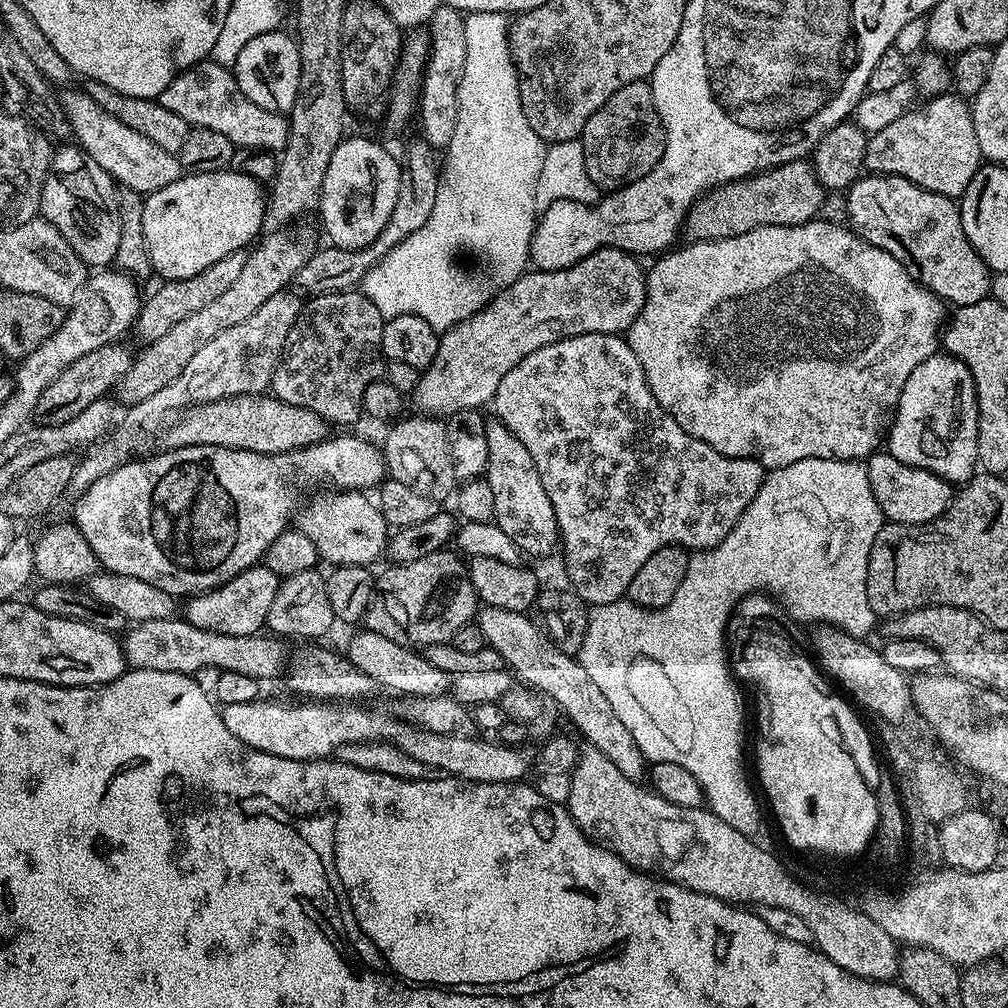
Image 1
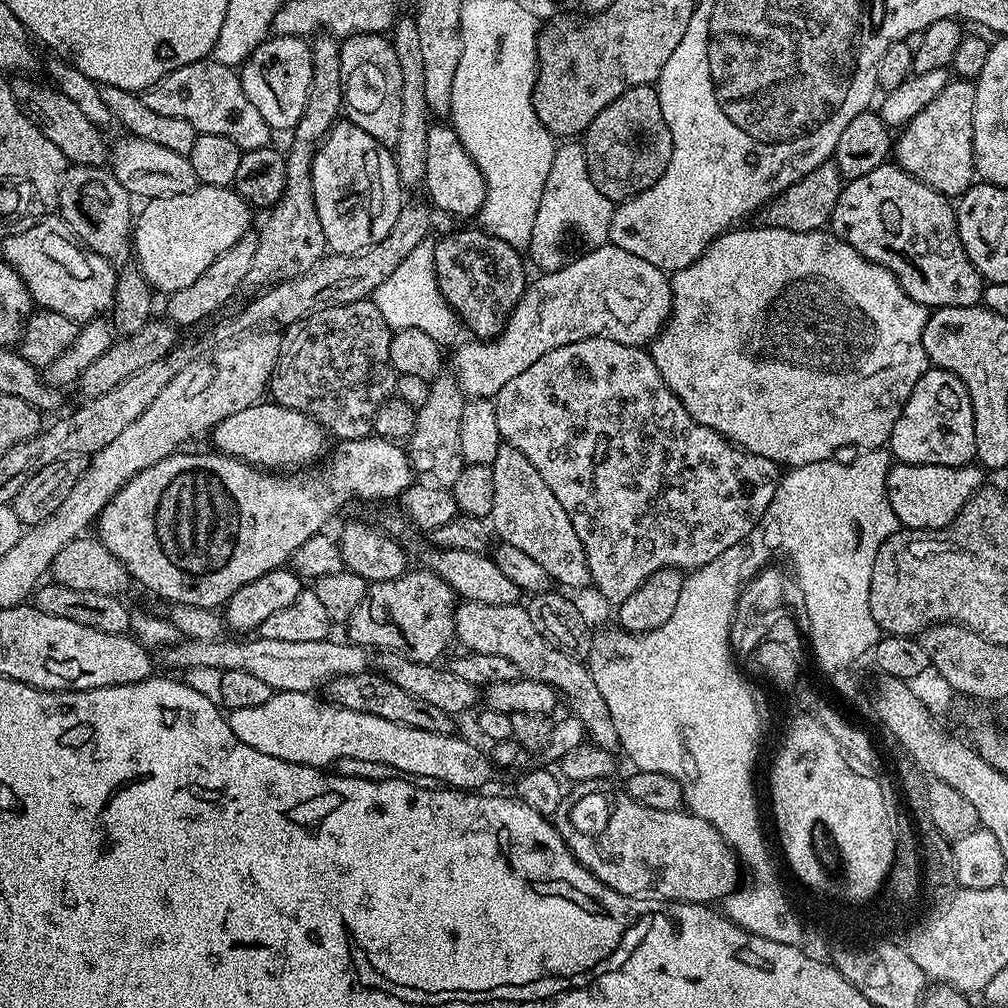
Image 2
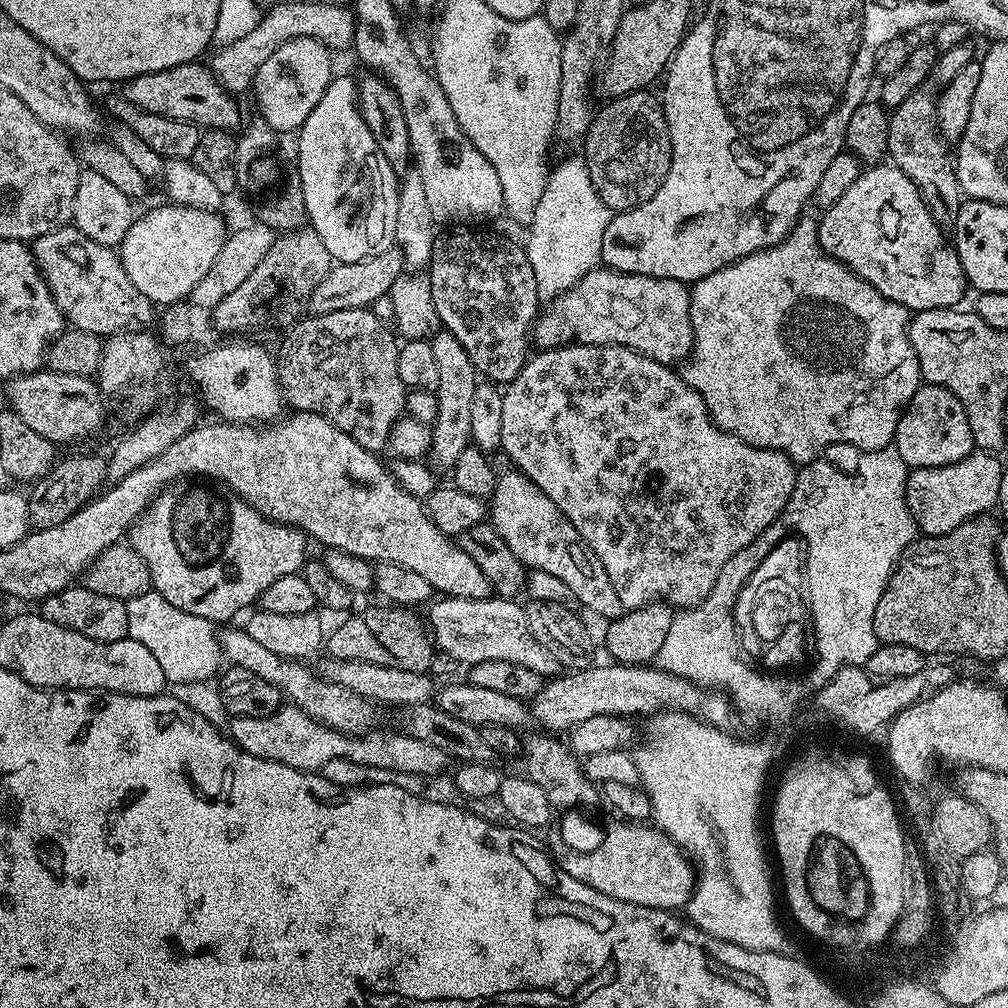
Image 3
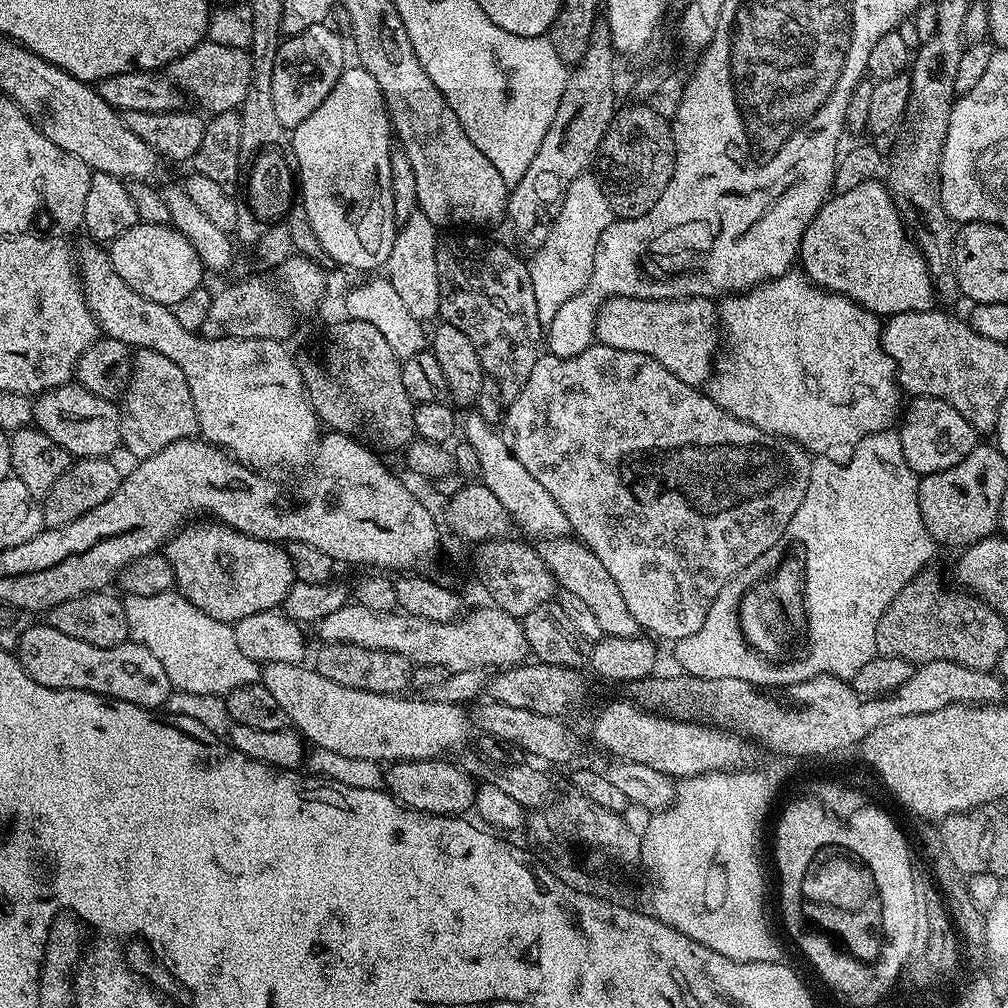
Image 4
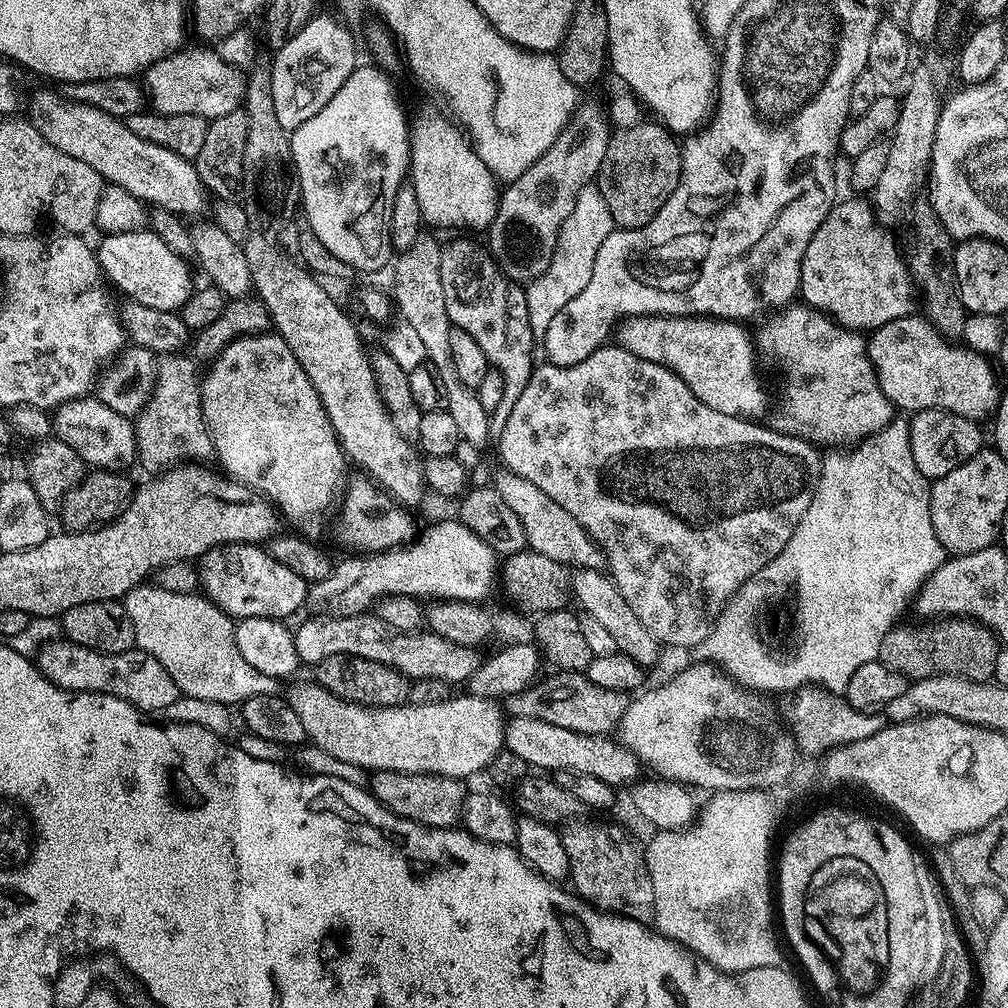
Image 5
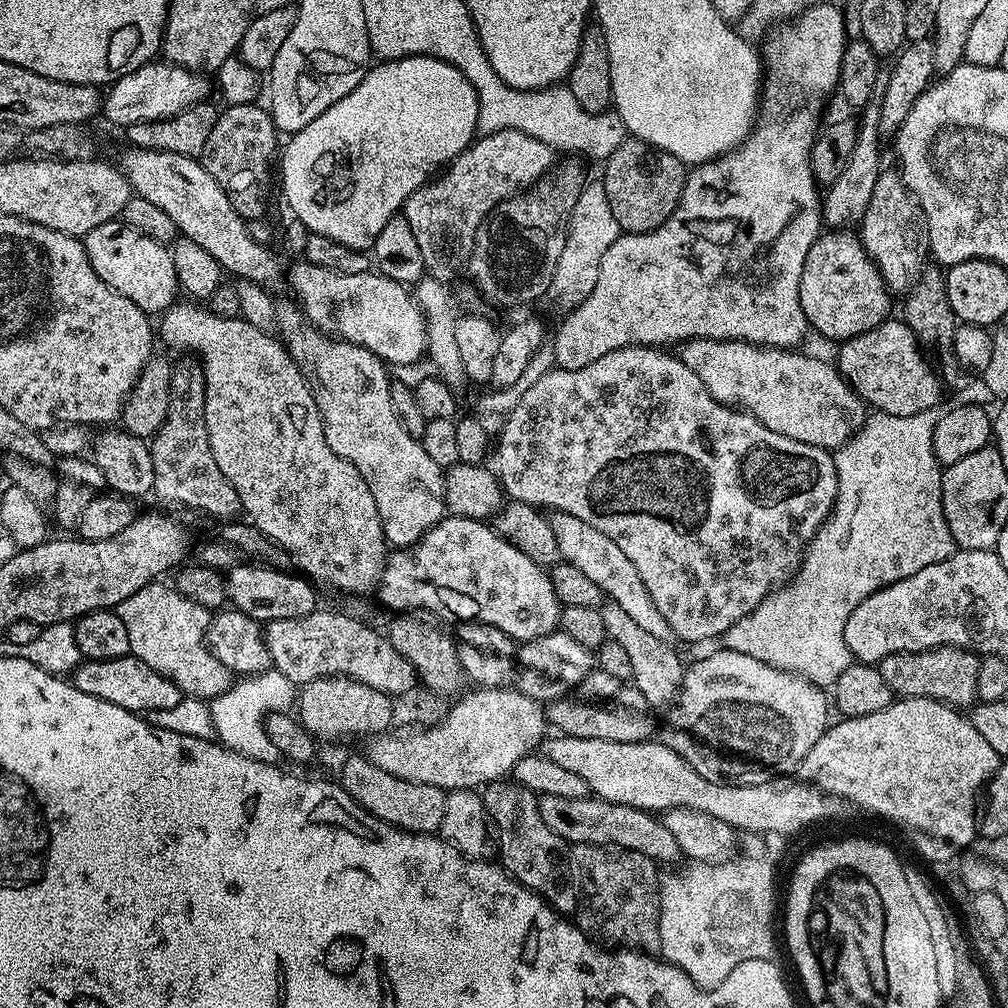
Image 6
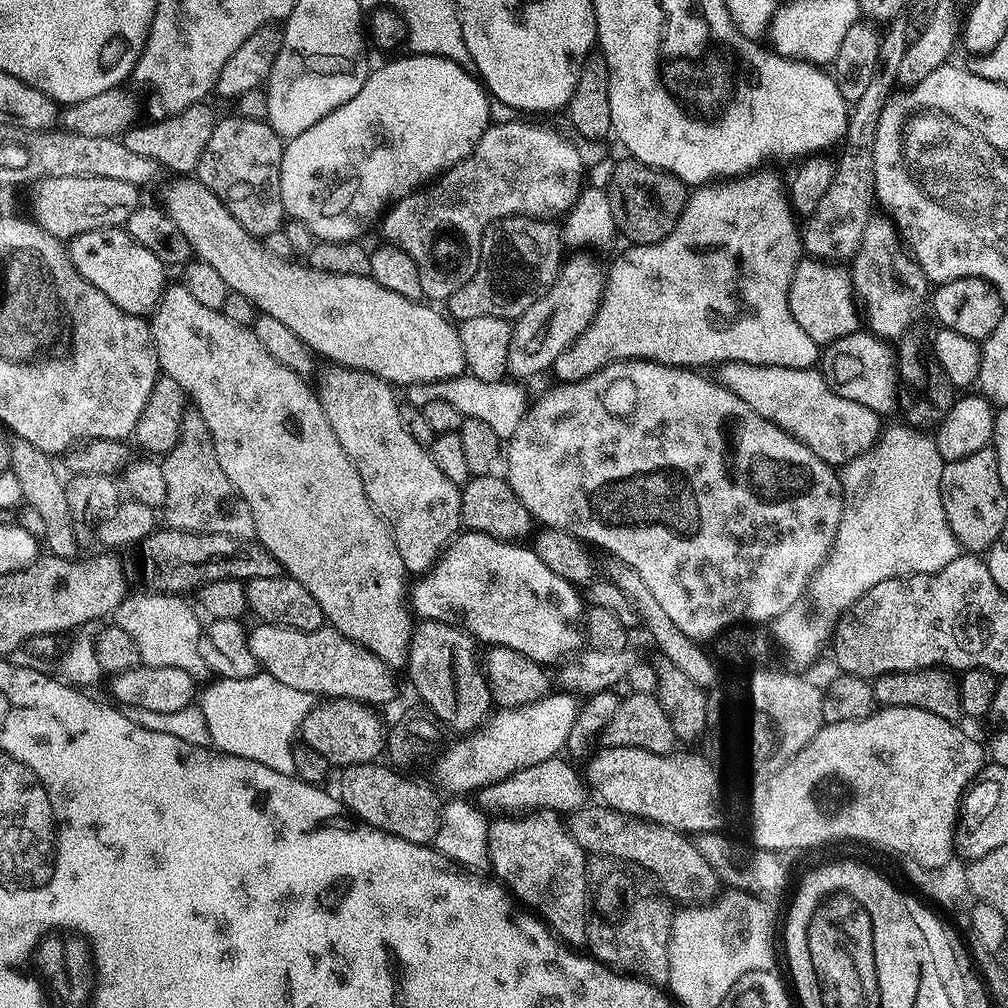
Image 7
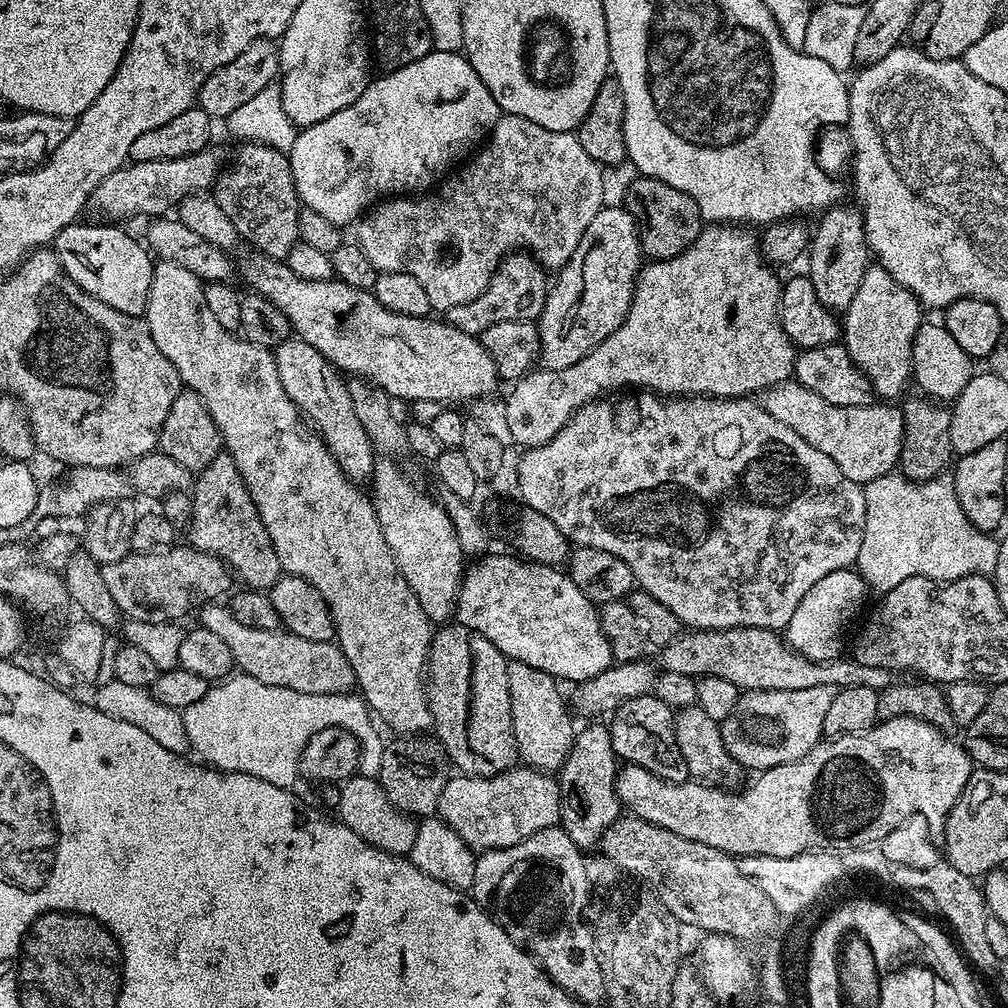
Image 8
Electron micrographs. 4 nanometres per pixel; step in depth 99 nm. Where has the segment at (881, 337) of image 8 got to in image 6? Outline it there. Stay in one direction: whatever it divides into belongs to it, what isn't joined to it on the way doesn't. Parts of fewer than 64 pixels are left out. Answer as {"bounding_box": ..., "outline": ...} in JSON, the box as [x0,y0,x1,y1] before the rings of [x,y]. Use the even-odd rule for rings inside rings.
{"bounding_box":[858,171,924,294],"outline":[[[881,171],[874,185],[874,190],[863,214],[862,221],[858,224],[858,235],[863,242],[863,248],[876,264],[876,268],[883,276],[889,291],[896,294],[907,291],[918,281],[923,272],[924,262],[917,246],[912,243],[910,226],[912,218],[916,218],[918,209],[911,193],[905,187],[897,171]]]}

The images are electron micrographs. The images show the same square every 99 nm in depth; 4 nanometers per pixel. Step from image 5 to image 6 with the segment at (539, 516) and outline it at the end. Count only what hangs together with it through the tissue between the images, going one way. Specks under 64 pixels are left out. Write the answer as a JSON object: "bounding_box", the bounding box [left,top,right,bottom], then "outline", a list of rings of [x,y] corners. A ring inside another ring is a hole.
{"bounding_box":[550,511,673,641],"outline":[[[553,511],[550,519],[554,538],[558,538],[558,548],[563,563],[578,566],[578,570],[582,570],[582,574],[586,574],[586,578],[590,578],[590,582],[594,582],[611,603],[622,606],[622,610],[626,610],[626,614],[630,614],[630,618],[634,618],[638,626],[654,634],[654,638],[667,641],[673,639],[670,622],[666,622],[658,606],[654,606],[654,598],[650,598],[646,582],[642,582],[638,570],[634,570],[634,562],[626,558],[626,553],[619,548],[618,542],[606,538],[602,530],[594,530],[590,522],[582,522],[582,518],[574,518],[572,514]]]}

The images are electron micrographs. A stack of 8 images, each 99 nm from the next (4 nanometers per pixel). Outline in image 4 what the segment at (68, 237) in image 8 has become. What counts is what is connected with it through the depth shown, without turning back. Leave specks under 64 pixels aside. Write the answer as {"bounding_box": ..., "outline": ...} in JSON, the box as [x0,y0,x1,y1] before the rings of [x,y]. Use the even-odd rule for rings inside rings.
{"bounding_box":[110,222,206,306],"outline":[[[138,222],[130,230],[126,230],[121,236],[116,237],[110,244],[110,255],[114,270],[118,270],[118,278],[126,282],[138,294],[145,296],[150,302],[175,306],[190,294],[190,290],[201,287],[203,276],[206,276],[204,263],[198,258],[194,246],[176,228],[167,224],[145,224]]]}

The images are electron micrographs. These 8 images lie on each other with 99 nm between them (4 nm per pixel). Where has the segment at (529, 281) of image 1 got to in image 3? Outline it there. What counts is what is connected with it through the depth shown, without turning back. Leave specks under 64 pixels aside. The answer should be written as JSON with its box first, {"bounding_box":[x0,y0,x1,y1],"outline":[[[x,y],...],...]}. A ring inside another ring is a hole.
{"bounding_box":[534,266,692,366],"outline":[[[597,266],[591,268],[585,276],[574,286],[570,286],[570,290],[566,290],[562,295],[557,296],[537,315],[534,325],[534,340],[540,343],[541,349],[558,348],[561,345],[571,344],[620,344],[624,348],[633,348],[634,351],[640,352],[643,356],[654,358],[660,364],[669,366],[679,365],[681,362],[689,359],[692,350],[692,323],[690,322],[690,298],[692,293],[689,285],[683,284],[681,280],[671,280],[670,278],[654,278],[653,276],[643,276],[642,274],[630,274],[623,270],[615,272],[612,268],[604,268],[605,266]]]}

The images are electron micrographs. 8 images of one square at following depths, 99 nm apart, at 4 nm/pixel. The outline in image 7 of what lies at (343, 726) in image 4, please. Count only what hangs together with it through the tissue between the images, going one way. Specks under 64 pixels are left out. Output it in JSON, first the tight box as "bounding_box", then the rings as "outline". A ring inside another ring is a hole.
{"bounding_box":[434,691,581,794],"outline":[[[549,691],[547,696],[526,706],[493,711],[483,726],[456,738],[449,748],[447,745],[434,764],[441,786],[449,788],[452,794],[471,793],[517,772],[519,768],[560,756],[565,751],[570,726],[574,726],[574,718],[581,706],[581,701],[575,700],[571,691],[563,691]]]}

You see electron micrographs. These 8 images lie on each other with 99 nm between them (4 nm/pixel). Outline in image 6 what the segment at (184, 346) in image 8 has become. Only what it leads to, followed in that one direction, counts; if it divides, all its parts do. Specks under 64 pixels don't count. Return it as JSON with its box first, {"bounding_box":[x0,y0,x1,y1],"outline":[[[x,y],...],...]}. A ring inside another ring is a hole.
{"bounding_box":[204,326,390,596],"outline":[[[251,326],[250,328],[240,328],[240,336],[236,336],[236,348],[244,348],[244,388],[224,388],[224,380],[216,380],[216,388],[212,388],[212,392],[204,392],[206,430],[210,438],[210,450],[214,454],[214,462],[218,462],[218,470],[222,470],[222,474],[226,474],[226,478],[238,490],[241,509],[246,516],[248,512],[247,519],[250,523],[258,530],[262,530],[262,534],[266,534],[266,538],[270,538],[278,546],[282,546],[282,550],[286,550],[292,557],[293,565],[313,585],[319,586],[321,589],[323,589],[322,587],[329,588],[332,592],[345,592],[348,596],[364,596],[367,592],[375,593],[390,548],[384,538],[384,527],[382,518],[378,514],[378,506],[374,506],[374,494],[370,494],[362,474],[358,474],[358,470],[354,470],[350,461],[346,458],[338,458],[338,454],[334,454],[330,450],[324,433],[324,419],[314,402],[314,394],[310,390],[302,370],[298,370],[294,358],[288,353],[288,349],[284,347],[283,343],[275,335]]]}

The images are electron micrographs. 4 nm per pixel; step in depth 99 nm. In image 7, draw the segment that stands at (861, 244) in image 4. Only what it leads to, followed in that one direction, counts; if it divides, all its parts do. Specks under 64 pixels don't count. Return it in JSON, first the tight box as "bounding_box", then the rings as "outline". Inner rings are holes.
{"bounding_box":[790,258,862,346],"outline":[[[804,258],[796,265],[794,278],[790,278],[790,314],[794,314],[798,326],[802,326],[802,330],[806,330],[806,334],[810,334],[810,338],[814,338],[814,342],[821,346],[833,344],[840,336],[857,331],[862,324],[851,275],[842,269],[839,263]]]}

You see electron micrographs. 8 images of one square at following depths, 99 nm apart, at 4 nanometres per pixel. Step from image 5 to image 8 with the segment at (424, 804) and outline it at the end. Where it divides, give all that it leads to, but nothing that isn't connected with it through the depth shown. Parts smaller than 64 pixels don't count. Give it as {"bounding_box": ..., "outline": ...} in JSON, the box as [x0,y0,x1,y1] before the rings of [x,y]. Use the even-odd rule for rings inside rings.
{"bounding_box":[338,774,417,856],"outline":[[[363,774],[351,776],[340,784],[340,802],[338,805],[338,819],[345,824],[358,838],[362,838],[375,848],[381,848],[383,852],[393,852],[396,856],[404,856],[411,853],[416,837],[417,821],[408,813],[400,811],[396,805],[386,798],[384,787],[379,779]]]}

